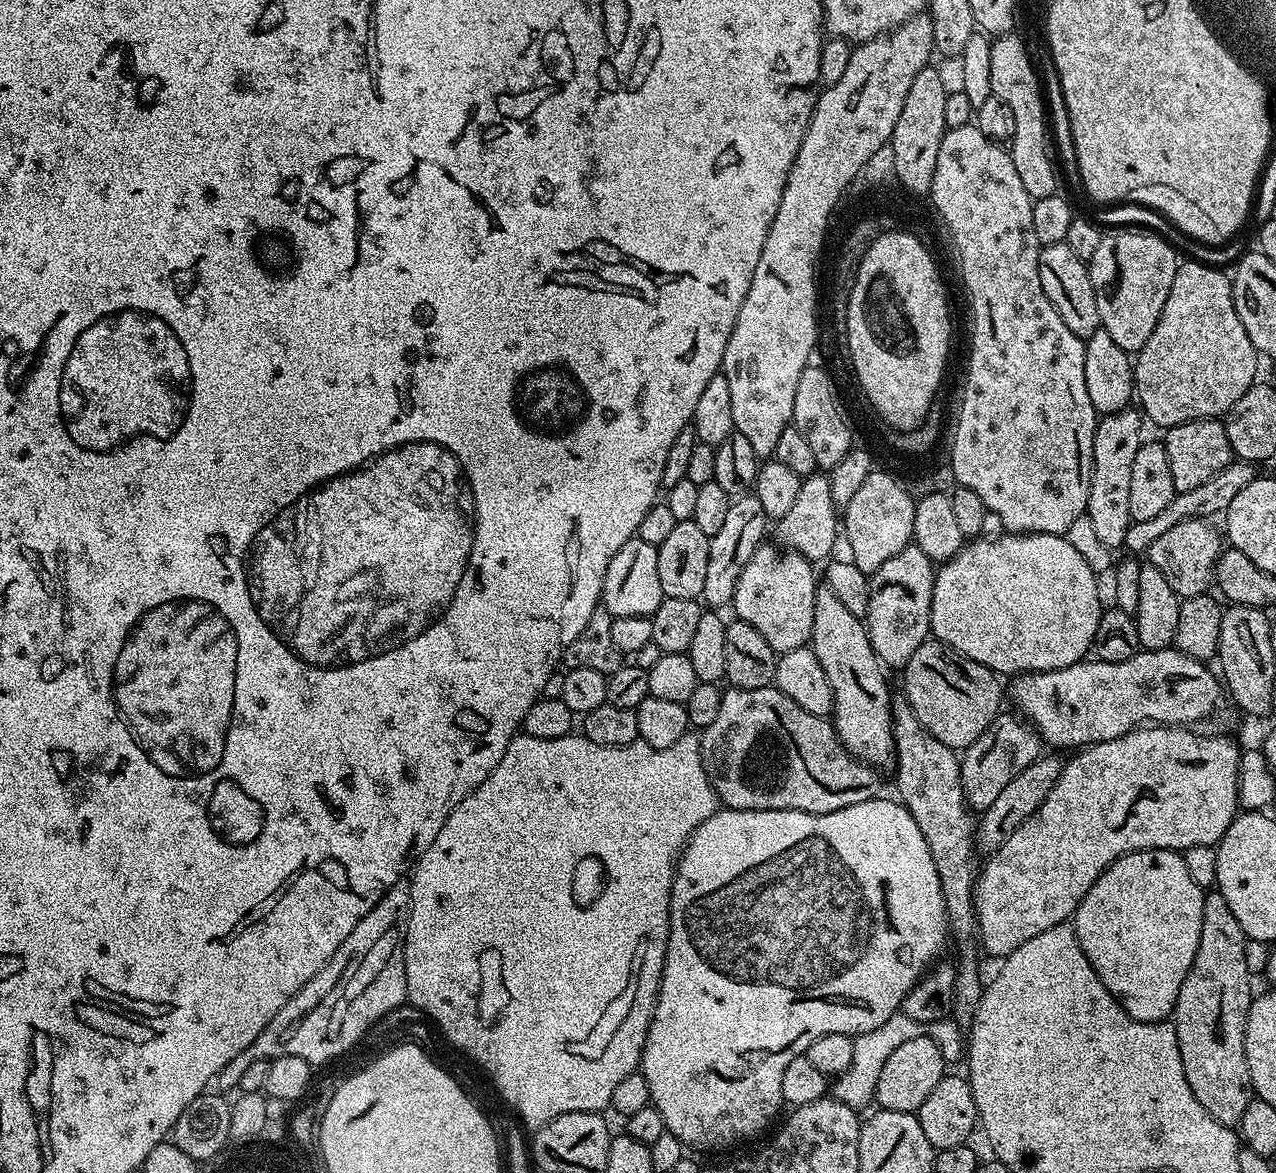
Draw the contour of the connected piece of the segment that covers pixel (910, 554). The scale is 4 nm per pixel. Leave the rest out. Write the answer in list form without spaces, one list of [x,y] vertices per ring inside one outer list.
[[[914,542],[907,544],[894,558],[882,562],[876,572],[871,573],[870,610],[866,617],[866,627],[870,646],[885,669],[902,670],[910,662],[914,650],[929,639],[932,623],[930,606],[932,591],[936,581],[936,568],[926,554]]]

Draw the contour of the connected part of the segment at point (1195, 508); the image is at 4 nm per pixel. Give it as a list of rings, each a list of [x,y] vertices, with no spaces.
[[[1233,459],[1232,463],[1227,464],[1222,470],[1218,470],[1218,474],[1214,474],[1214,478],[1210,478],[1210,482],[1202,482],[1199,486],[1193,486],[1190,490],[1177,492],[1176,496],[1170,498],[1170,503],[1156,517],[1146,518],[1146,522],[1138,522],[1137,520],[1132,522],[1132,525],[1126,530],[1126,538],[1122,545],[1123,551],[1128,551],[1125,552],[1128,554],[1147,553],[1150,545],[1158,542],[1158,538],[1162,534],[1166,534],[1166,530],[1178,526],[1178,522],[1208,520],[1216,515],[1216,517],[1219,517],[1227,512],[1230,502],[1234,502],[1234,497],[1237,494],[1246,490],[1246,486],[1250,486],[1250,482],[1257,480],[1258,472],[1256,472],[1256,468],[1255,463]]]

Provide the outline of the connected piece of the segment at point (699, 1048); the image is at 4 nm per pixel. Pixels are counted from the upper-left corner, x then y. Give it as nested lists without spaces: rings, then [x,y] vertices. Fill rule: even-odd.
[[[877,798],[858,802],[858,806],[846,806],[842,810],[834,810],[830,814],[810,814],[809,812],[795,812],[794,810],[762,810],[761,812],[743,812],[737,808],[724,808],[717,810],[713,816],[706,818],[702,826],[698,826],[692,832],[692,837],[684,845],[684,850],[680,854],[680,859],[676,865],[676,877],[672,883],[672,893],[670,894],[670,926],[668,927],[668,945],[664,955],[664,969],[660,979],[660,989],[656,995],[656,1005],[652,1021],[648,1027],[648,1037],[644,1043],[644,1052],[640,1056],[640,1066],[638,1071],[646,1078],[646,1086],[650,1086],[651,1107],[662,1114],[662,1122],[665,1129],[674,1134],[684,1143],[685,1149],[701,1148],[708,1152],[711,1148],[732,1148],[735,1144],[740,1144],[743,1140],[752,1140],[759,1132],[764,1132],[768,1128],[768,1123],[779,1114],[782,1109],[782,1074],[786,1071],[786,1066],[794,1062],[794,1058],[807,1053],[810,1042],[814,1038],[822,1038],[822,1034],[846,1034],[853,1038],[866,1034],[870,1030],[878,1030],[886,1018],[890,1018],[895,1012],[900,1011],[900,1003],[910,994],[910,990],[921,980],[921,978],[933,967],[936,955],[944,948],[944,943],[949,943],[950,929],[948,927],[948,914],[946,912],[946,902],[942,898],[942,886],[938,882],[938,870],[934,870],[934,858],[930,858],[930,846],[926,846],[926,838],[922,830],[918,830],[918,822],[909,814],[907,808],[895,799],[883,800]]]

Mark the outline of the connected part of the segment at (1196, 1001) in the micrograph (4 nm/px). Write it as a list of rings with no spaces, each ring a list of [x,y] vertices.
[[[1219,890],[1209,891],[1202,906],[1202,938],[1198,938],[1198,954],[1194,954],[1194,966],[1190,966],[1190,974],[1186,974],[1182,990],[1178,990],[1174,1009],[1174,1027],[1178,1050],[1182,1054],[1182,1070],[1186,1070],[1186,1082],[1190,1082],[1194,1098],[1202,1102],[1203,1115],[1208,1116],[1209,1121],[1217,1120],[1229,1126],[1239,1125],[1242,1114],[1246,1114],[1246,1106],[1250,1106],[1254,1098],[1244,1045],[1246,1018],[1254,999],[1253,977],[1246,970],[1247,945],[1242,926],[1238,926],[1238,918],[1234,918],[1226,898],[1222,898]]]

